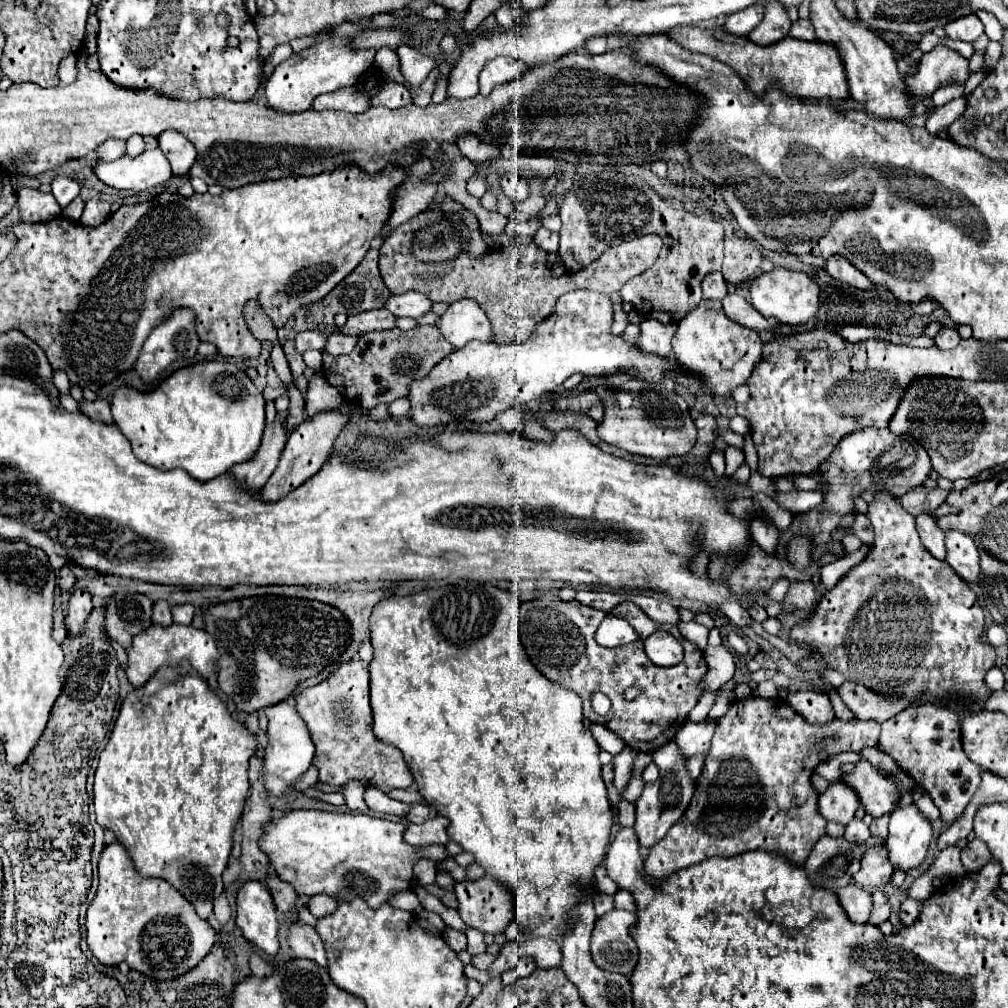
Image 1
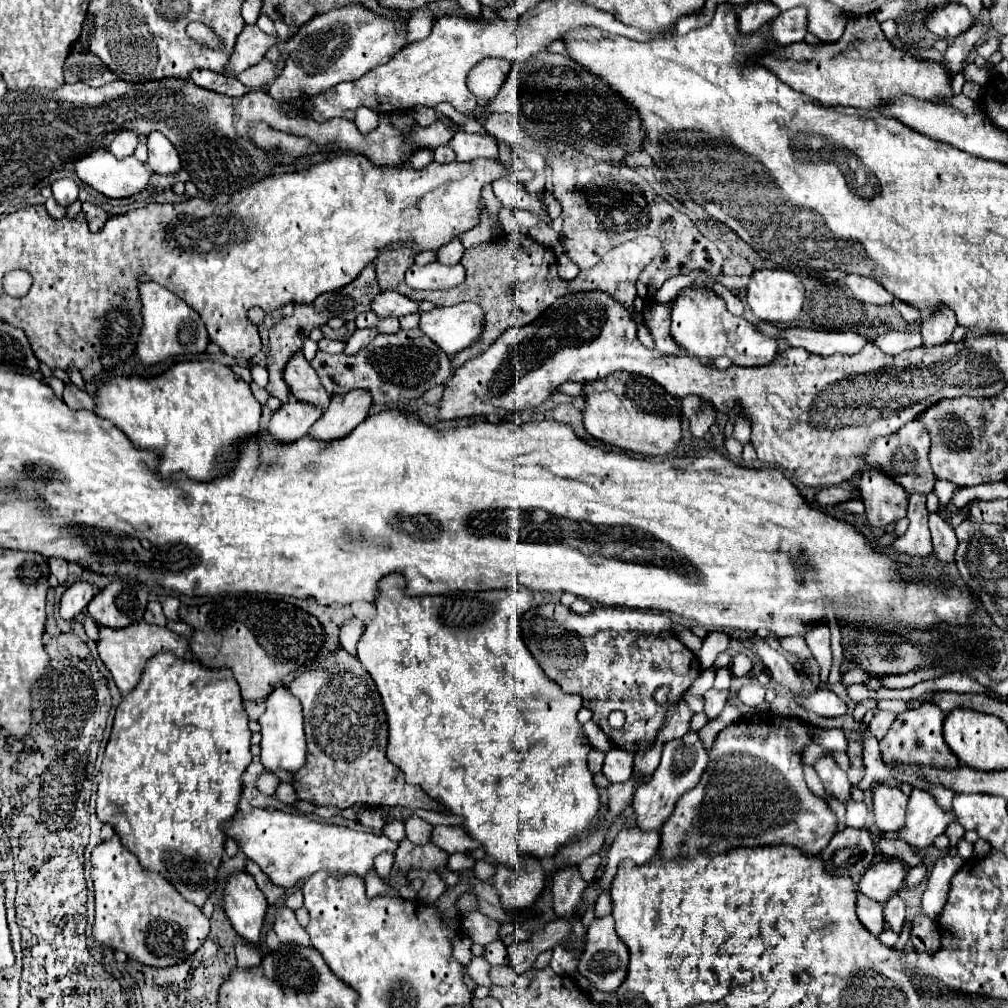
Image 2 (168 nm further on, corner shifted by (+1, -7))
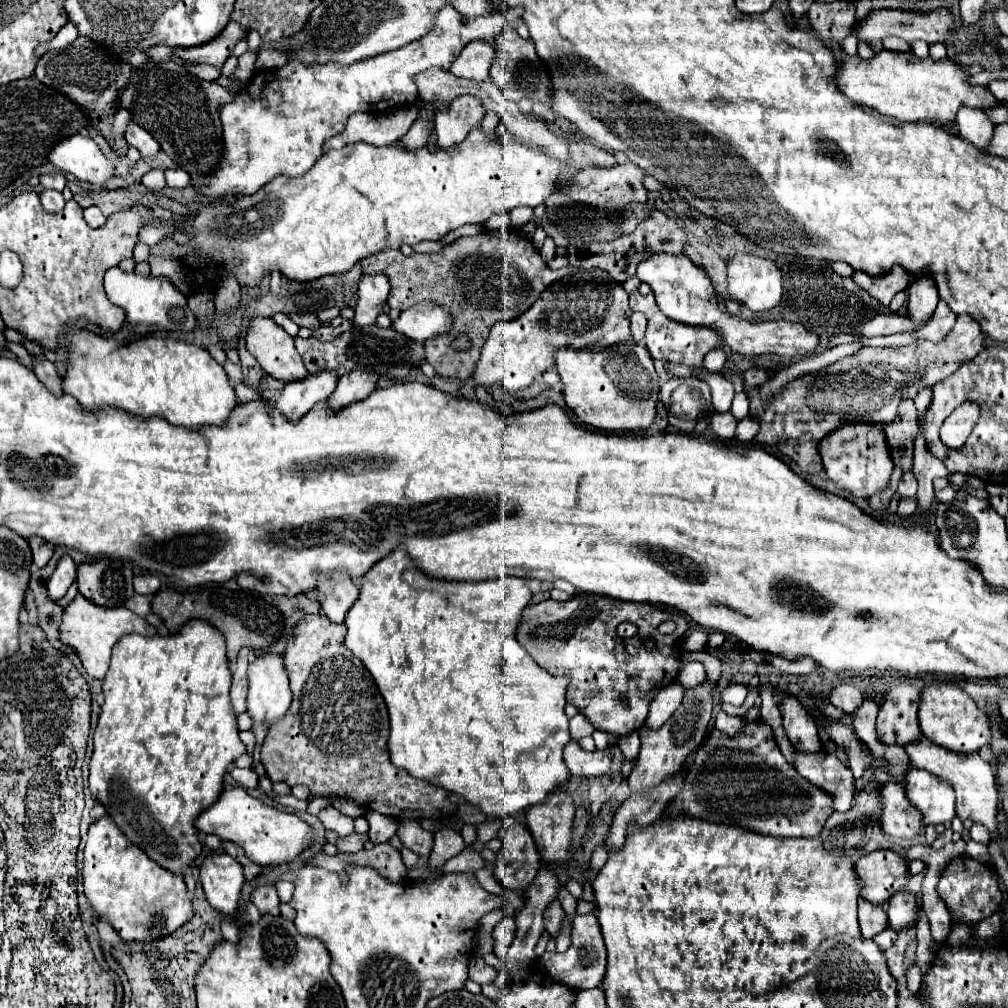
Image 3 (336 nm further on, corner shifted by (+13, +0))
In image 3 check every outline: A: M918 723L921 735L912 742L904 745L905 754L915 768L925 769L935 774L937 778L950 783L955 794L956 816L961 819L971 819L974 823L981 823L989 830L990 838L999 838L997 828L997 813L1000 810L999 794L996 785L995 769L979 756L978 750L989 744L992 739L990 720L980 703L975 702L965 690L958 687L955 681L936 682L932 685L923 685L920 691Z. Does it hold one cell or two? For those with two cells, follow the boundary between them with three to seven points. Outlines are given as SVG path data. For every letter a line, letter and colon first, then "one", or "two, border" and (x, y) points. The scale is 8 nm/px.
A: two, border (922, 734), (938, 745), (958, 753), (977, 751)

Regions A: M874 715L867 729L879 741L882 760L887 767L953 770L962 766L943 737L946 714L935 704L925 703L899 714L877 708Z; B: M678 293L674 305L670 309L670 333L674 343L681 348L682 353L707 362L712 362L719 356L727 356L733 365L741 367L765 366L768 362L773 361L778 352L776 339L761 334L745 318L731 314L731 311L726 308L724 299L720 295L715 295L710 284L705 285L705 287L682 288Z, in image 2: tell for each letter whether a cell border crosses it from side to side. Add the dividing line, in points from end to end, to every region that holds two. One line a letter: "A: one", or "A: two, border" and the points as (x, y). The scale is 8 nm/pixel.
A: two, border (897, 714), (888, 728), (880, 741)
B: one

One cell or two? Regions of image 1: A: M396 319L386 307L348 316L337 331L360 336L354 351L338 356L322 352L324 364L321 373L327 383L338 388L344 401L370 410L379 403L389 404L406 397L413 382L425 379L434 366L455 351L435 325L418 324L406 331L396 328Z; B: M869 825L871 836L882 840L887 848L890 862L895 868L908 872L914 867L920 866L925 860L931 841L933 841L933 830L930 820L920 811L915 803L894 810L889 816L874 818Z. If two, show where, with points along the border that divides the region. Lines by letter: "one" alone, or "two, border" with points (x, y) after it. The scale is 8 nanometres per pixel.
A: two, border (395, 328), (371, 330), (364, 332), (360, 336)
B: two, border (889, 816), (888, 833), (884, 841)

